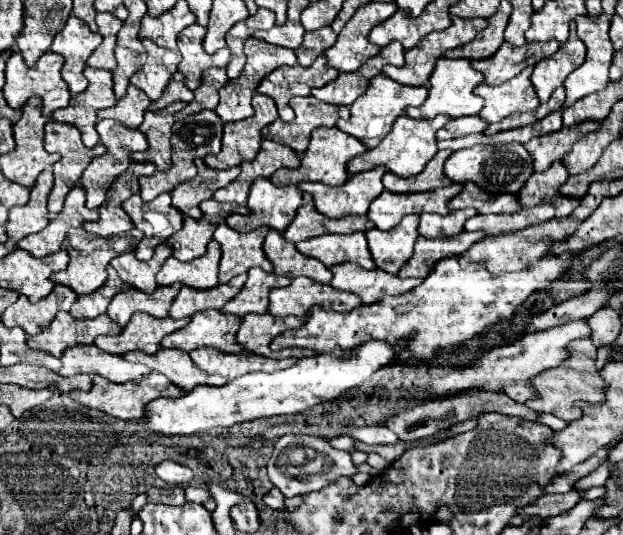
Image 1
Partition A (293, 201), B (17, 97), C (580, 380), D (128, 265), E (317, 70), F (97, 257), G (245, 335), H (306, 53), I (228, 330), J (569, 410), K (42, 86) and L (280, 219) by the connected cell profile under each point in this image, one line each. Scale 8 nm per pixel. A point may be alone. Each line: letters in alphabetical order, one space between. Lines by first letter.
A L
B K
C J
D
E
F
G
H
I

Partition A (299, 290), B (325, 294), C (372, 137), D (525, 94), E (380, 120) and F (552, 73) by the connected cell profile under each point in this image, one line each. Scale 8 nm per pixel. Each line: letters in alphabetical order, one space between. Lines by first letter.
A B
C E
D
F

